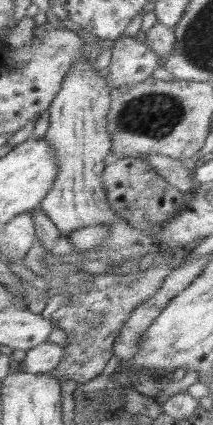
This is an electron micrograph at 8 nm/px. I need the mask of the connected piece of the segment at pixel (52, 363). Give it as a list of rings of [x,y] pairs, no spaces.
[[[42,343],[32,350],[26,351],[20,366],[26,373],[54,373],[64,358],[64,349],[56,343]]]

